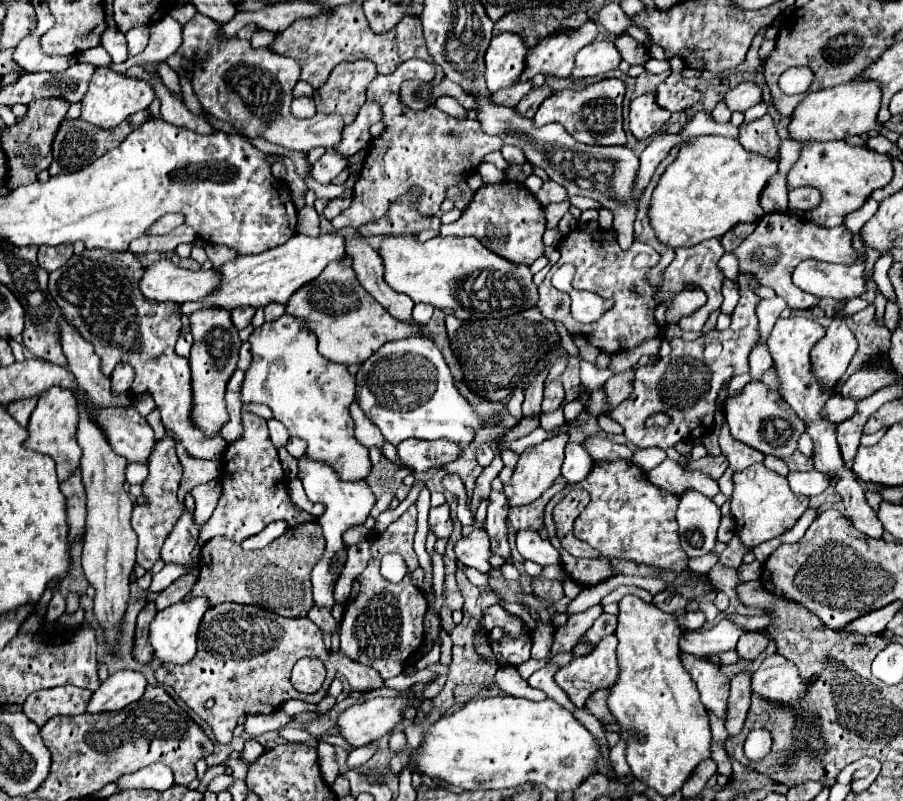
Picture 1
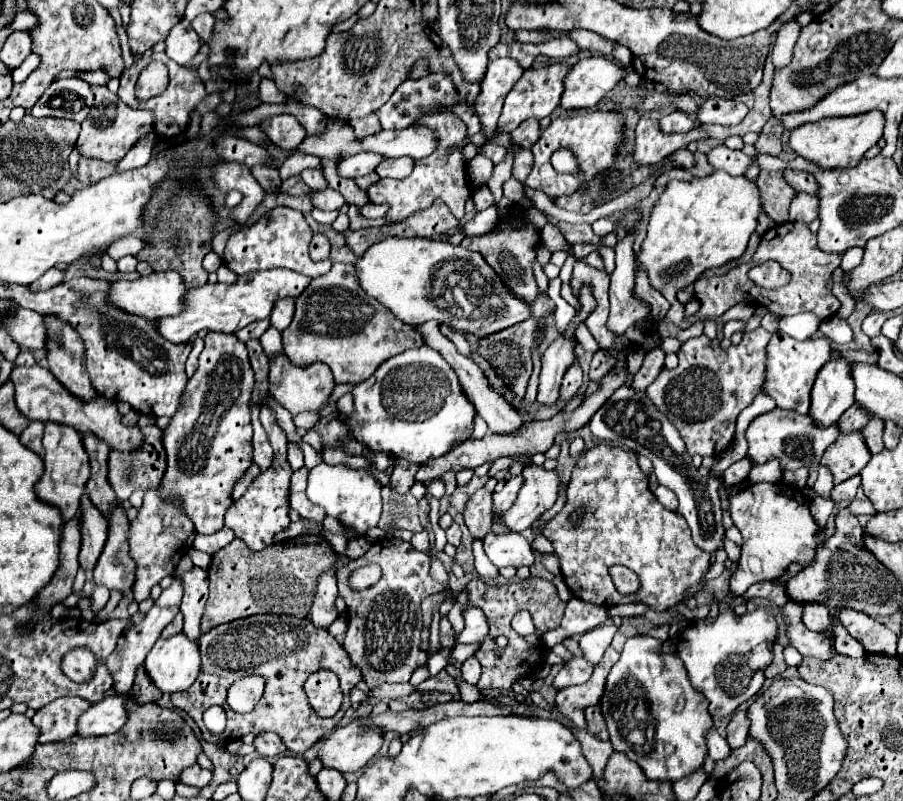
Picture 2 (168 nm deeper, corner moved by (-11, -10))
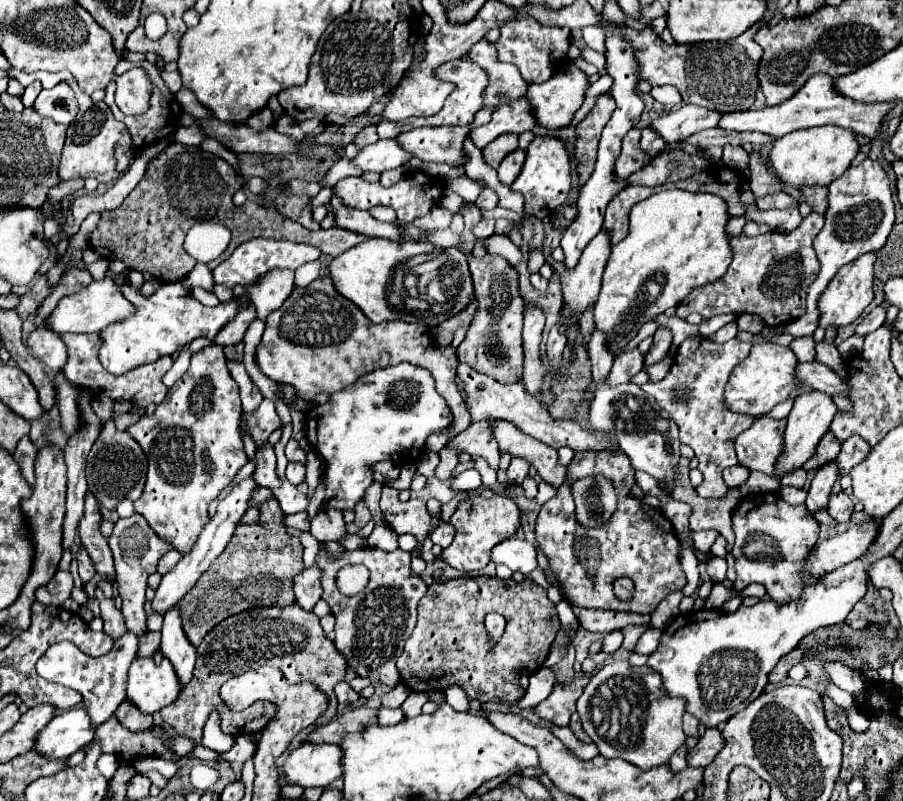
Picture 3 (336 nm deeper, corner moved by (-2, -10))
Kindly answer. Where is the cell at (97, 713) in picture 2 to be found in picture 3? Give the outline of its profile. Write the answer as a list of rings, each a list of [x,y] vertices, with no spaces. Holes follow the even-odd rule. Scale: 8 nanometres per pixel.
[[[73,707],[53,717],[35,737],[33,751],[47,759],[65,759],[93,741],[93,727],[83,707]]]

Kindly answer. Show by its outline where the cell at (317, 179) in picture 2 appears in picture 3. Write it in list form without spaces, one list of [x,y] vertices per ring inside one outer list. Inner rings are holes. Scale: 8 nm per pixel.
[[[343,157],[339,163],[333,165],[333,169],[327,173],[327,177],[325,177],[325,181],[321,185],[323,187],[333,187],[339,179],[349,177],[349,175],[363,175],[363,171],[359,171],[359,167],[355,167],[349,159]]]

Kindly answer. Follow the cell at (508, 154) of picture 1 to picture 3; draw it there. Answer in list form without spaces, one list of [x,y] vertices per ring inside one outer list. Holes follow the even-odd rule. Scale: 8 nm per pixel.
[[[515,149],[513,153],[509,153],[509,155],[501,161],[501,165],[499,165],[499,169],[497,169],[499,181],[501,181],[503,185],[511,185],[511,183],[517,179],[517,175],[521,173],[523,161],[525,161],[525,151],[523,151],[523,149]]]

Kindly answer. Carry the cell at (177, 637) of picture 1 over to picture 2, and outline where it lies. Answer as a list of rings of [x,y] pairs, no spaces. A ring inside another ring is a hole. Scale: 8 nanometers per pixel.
[[[182,631],[168,637],[168,639],[158,639],[154,643],[154,647],[150,649],[146,661],[144,661],[144,669],[150,675],[152,683],[162,691],[162,693],[174,693],[174,691],[184,691],[188,689],[194,679],[200,673],[200,649],[198,643],[192,643],[192,639],[188,639]]]

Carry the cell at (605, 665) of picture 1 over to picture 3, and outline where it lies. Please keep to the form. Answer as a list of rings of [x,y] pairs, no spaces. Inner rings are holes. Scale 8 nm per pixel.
[[[575,677],[565,683],[557,683],[551,695],[535,707],[535,713],[557,727],[569,725],[569,717],[575,713],[575,701],[583,693],[583,687],[589,683],[589,677]]]

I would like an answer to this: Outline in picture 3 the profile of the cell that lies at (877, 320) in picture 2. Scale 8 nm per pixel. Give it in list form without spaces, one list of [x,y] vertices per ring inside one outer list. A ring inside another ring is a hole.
[[[883,305],[871,309],[871,311],[861,319],[861,323],[857,325],[857,333],[859,333],[859,335],[869,335],[871,331],[879,329],[879,327],[885,323],[885,313],[887,313],[887,311],[885,311]]]

